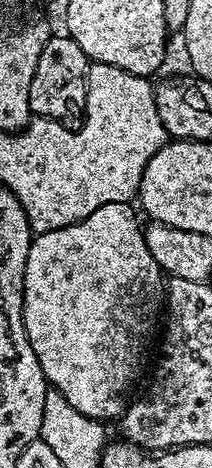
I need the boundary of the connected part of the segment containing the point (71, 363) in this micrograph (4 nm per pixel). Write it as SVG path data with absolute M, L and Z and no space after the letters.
M112 203L95 209L86 219L78 223L67 225L63 229L54 231L42 231L29 244L27 253L27 265L25 266L25 332L31 341L31 349L35 349L35 357L41 366L41 372L51 384L52 390L57 391L70 402L79 414L87 418L108 421L116 420L127 406L125 394L129 386L137 379L137 370L141 367L141 350L149 343L153 330L158 330L159 316L163 311L165 297L165 283L161 267L151 257L151 249L147 249L143 223L137 220L138 212L132 211L129 203Z

